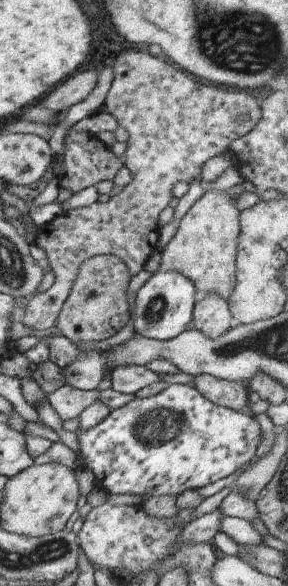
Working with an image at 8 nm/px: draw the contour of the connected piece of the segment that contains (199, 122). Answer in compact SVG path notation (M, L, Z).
M127 50L123 52L115 64L111 66L114 78L103 105L121 128L129 132L127 148L123 154L124 166L133 172L133 180L125 185L125 190L111 196L107 203L92 203L87 207L69 209L63 215L55 216L51 222L40 227L34 244L41 248L47 256L48 265L55 276L53 285L45 292L33 295L27 304L19 308L19 320L24 326L35 332L51 328L71 292L79 266L89 258L97 255L115 254L123 260L129 274L135 276L143 270L145 262L157 249L159 240L158 218L163 208L167 207L172 197L171 189L177 182L195 182L200 178L201 166L211 157L229 150L230 144L240 136L255 128L261 118L260 97L249 91L227 86L217 86L195 80L191 74L179 70L175 64L169 64L151 54Z

